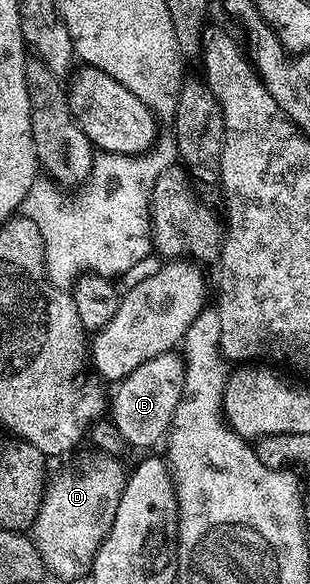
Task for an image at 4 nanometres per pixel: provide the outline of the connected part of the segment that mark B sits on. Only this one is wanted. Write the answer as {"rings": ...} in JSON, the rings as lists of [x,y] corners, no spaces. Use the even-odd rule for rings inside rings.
{"rings":[[[180,353],[160,354],[135,368],[135,372],[116,383],[111,394],[111,421],[130,447],[153,446],[164,439],[175,416],[175,408],[185,387],[185,359]]]}

